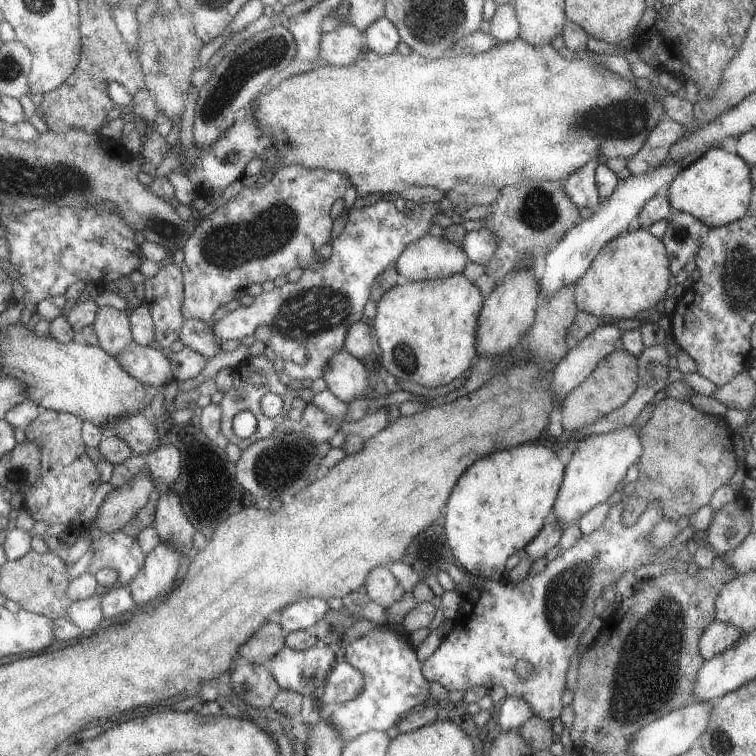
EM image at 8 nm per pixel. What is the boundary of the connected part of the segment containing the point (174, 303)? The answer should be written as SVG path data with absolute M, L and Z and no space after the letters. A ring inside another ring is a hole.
M168 263L162 267L155 276L146 280L145 303L152 309L155 321L157 322L157 341L162 347L170 347L174 342L181 339L181 330L187 323L183 311L185 303L185 272L183 265Z

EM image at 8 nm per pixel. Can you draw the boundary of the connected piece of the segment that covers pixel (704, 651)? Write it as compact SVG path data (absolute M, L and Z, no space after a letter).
M714 621L702 633L699 640L699 653L703 660L713 659L729 646L736 644L745 634L731 624Z

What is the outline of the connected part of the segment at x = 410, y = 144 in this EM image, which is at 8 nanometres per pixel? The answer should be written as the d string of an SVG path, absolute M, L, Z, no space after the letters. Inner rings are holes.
M520 37L514 41L498 43L486 52L478 55L452 55L431 59L415 53L401 55L394 51L387 55L379 55L368 51L362 54L356 62L348 66L324 64L313 71L286 79L282 83L275 83L268 92L262 93L259 101L259 117L263 128L269 133L277 135L277 159L280 158L284 167L302 165L309 169L324 169L345 173L350 176L350 184L357 190L359 196L368 194L394 194L402 192L408 187L434 187L444 192L454 188L458 182L469 182L475 185L496 185L502 188L511 184L522 184L525 180L562 181L582 168L592 159L598 159L600 154L610 159L612 157L628 160L634 156L646 142L651 132L667 117L665 109L655 98L654 86L646 92L640 92L635 82L624 80L609 69L594 62L586 51L580 51L571 58L563 58L552 45L532 47Z

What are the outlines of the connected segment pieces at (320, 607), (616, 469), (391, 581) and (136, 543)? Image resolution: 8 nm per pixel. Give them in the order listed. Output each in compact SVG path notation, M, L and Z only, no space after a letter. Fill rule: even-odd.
M312 597L302 599L296 604L290 604L288 608L282 609L279 614L276 614L273 620L279 622L289 635L302 629L312 628L315 622L318 619L322 620L325 612L329 610L324 599Z
M633 424L609 433L600 433L582 438L576 444L572 457L565 466L565 475L551 512L551 519L555 520L555 523L563 529L577 524L578 520L589 510L608 500L608 497L612 496L616 490L620 490L618 486L622 484L626 476L626 470L637 462L642 451L642 442L640 442L638 432L634 431Z
M387 565L371 570L366 577L365 587L371 603L380 609L392 606L405 592Z
M122 530L113 535L95 537L85 554L69 566L69 573L73 581L84 573L98 574L109 567L118 571L122 583L130 587L147 560L148 555L143 551L140 540Z

